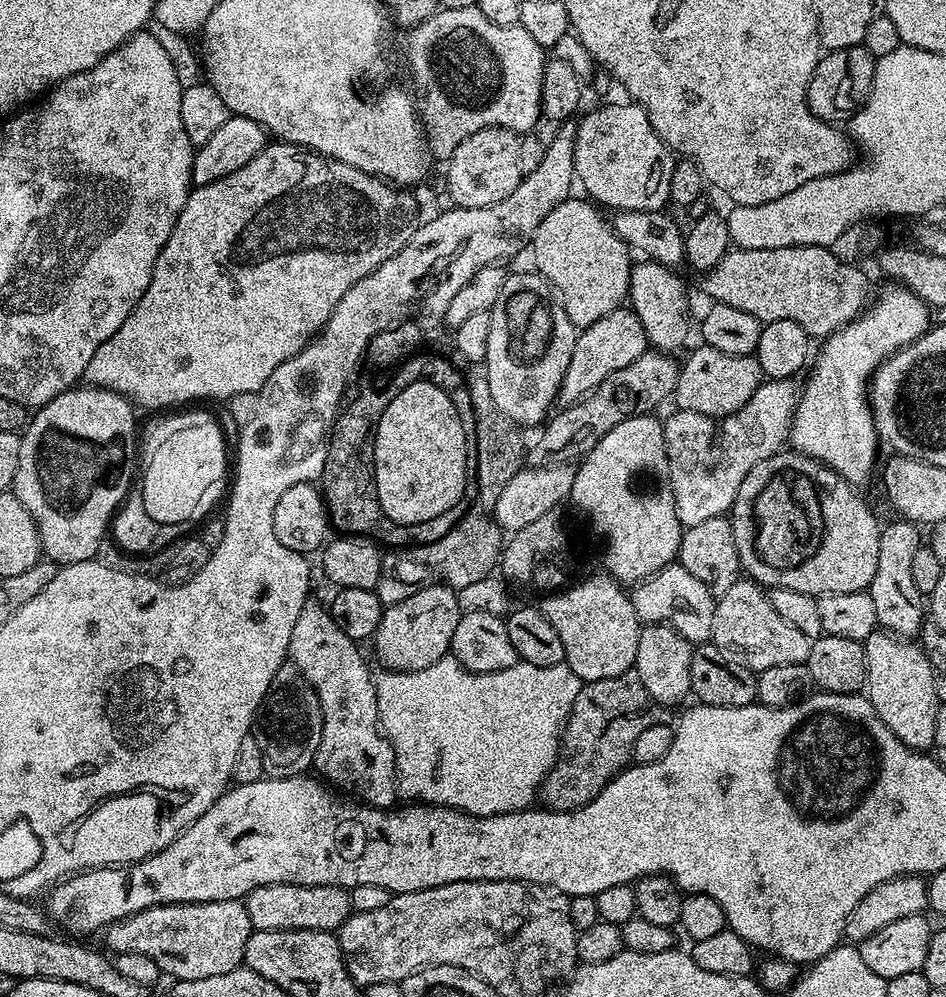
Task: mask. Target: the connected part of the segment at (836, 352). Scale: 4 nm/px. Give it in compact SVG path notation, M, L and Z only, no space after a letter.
M892 282L887 286L889 288L875 293L867 310L820 344L820 353L817 356L815 353L811 361L810 371L807 373L808 381L802 384L802 391L796 402L796 412L792 415L791 447L804 456L822 462L827 468L833 468L843 480L853 486L866 483L871 478L872 471L875 468L877 471L878 468L876 447L881 447L882 441L876 432L870 403L870 381L876 373L876 367L889 360L900 348L905 348L910 342L924 335L930 327L930 308L922 298L914 295L902 284Z

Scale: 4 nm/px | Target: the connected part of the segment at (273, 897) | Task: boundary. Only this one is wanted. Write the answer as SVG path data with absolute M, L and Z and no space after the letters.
M271 884L258 886L244 900L253 929L258 932L278 930L322 930L336 932L352 915L352 898L347 888Z

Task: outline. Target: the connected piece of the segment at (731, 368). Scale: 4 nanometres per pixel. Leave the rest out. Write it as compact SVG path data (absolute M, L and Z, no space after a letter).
M707 346L699 347L680 364L674 393L675 407L681 412L697 412L717 418L742 410L742 406L750 402L754 390L758 390L762 382L760 364L755 355L735 356L722 354L722 350L714 350Z

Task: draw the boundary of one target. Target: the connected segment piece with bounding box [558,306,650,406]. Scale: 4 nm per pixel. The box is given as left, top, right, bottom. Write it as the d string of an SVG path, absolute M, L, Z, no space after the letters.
M621 306L606 314L606 318L598 318L598 322L594 322L577 335L574 354L570 354L570 366L566 366L566 376L562 378L559 403L564 406L577 404L579 400L591 394L610 374L614 374L614 370L630 366L634 358L649 351L649 348L642 322L631 307Z

